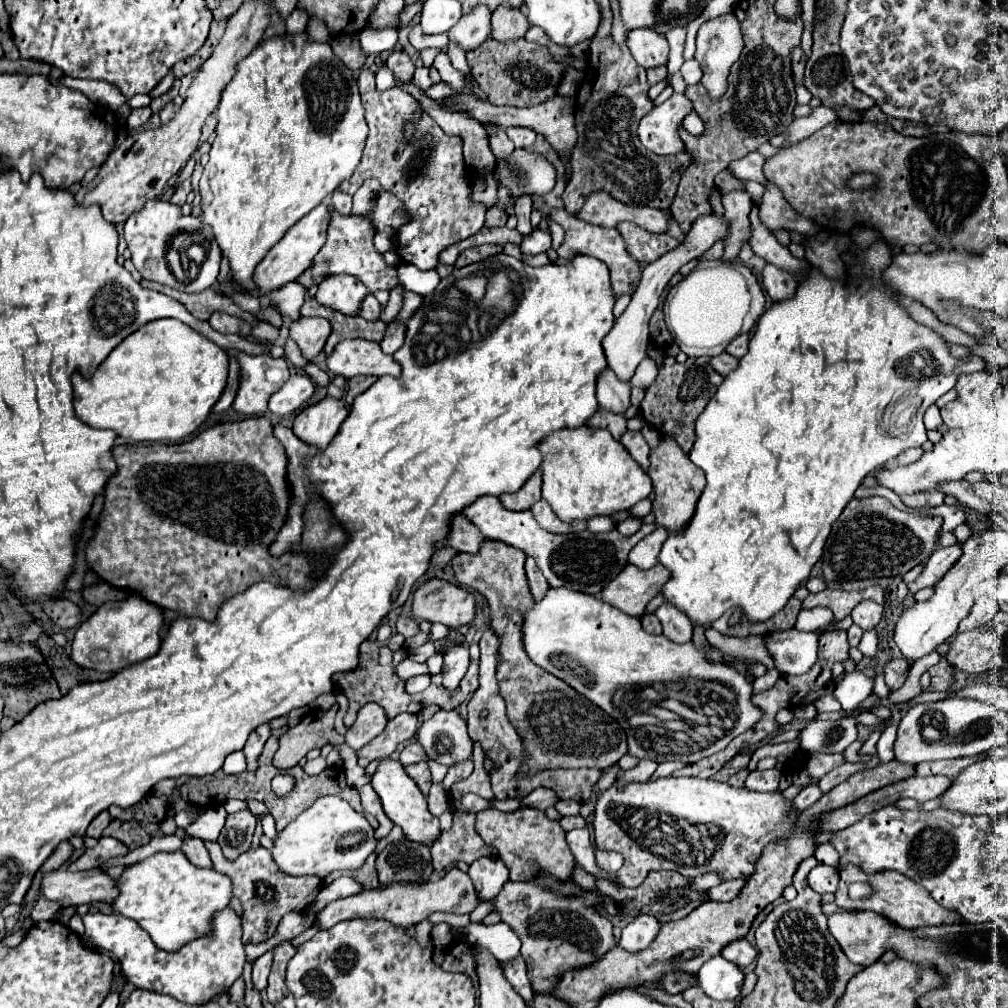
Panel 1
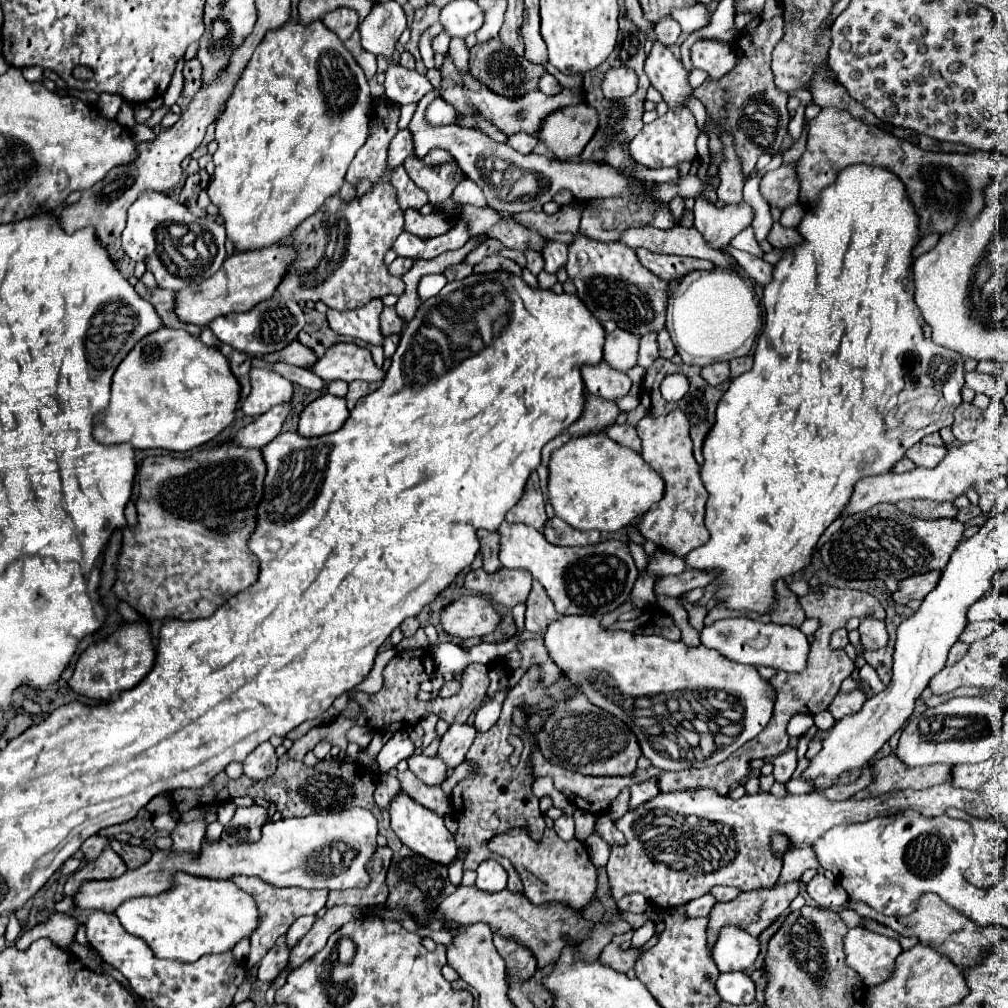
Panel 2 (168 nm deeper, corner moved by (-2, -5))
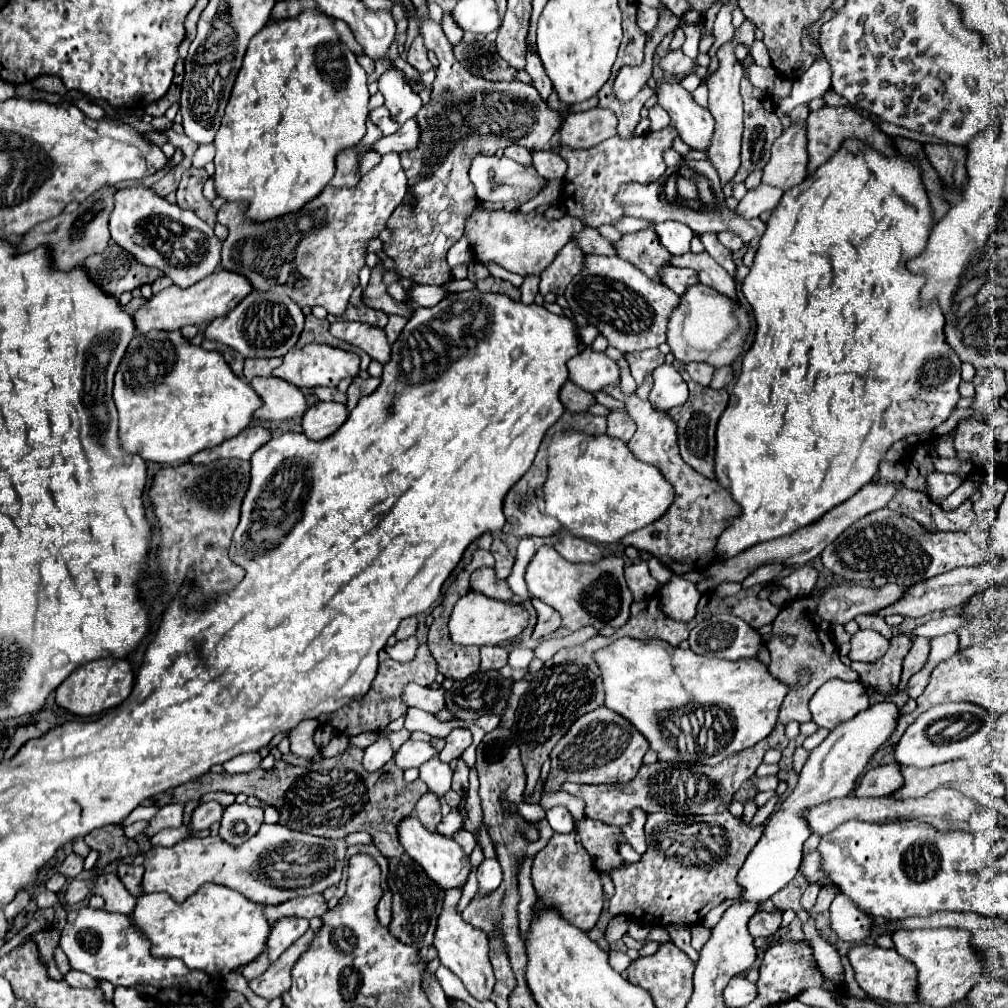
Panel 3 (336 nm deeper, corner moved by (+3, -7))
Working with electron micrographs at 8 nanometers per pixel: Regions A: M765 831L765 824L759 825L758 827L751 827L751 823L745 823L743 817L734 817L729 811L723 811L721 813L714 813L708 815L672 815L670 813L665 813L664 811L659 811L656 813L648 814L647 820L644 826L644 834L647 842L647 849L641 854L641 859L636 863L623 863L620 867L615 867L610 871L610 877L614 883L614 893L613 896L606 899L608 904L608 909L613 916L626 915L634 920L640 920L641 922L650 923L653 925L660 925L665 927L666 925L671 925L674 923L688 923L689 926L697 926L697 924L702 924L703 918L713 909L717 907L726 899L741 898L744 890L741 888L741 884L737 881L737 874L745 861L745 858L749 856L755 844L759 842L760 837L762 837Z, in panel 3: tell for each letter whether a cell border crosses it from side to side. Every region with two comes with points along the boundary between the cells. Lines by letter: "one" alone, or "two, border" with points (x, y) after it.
A: one

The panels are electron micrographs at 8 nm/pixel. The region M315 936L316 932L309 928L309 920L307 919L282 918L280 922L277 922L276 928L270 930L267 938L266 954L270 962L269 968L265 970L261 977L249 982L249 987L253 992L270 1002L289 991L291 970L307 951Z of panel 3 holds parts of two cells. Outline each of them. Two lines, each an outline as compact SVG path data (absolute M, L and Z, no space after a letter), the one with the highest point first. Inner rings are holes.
M282 918L276 928L270 930L267 938L266 954L270 964L275 963L286 949L309 929L309 920Z
M309 928L297 941L294 941L275 963L269 965L261 977L249 982L253 992L270 1002L289 991L291 970L307 951L315 936L316 932Z

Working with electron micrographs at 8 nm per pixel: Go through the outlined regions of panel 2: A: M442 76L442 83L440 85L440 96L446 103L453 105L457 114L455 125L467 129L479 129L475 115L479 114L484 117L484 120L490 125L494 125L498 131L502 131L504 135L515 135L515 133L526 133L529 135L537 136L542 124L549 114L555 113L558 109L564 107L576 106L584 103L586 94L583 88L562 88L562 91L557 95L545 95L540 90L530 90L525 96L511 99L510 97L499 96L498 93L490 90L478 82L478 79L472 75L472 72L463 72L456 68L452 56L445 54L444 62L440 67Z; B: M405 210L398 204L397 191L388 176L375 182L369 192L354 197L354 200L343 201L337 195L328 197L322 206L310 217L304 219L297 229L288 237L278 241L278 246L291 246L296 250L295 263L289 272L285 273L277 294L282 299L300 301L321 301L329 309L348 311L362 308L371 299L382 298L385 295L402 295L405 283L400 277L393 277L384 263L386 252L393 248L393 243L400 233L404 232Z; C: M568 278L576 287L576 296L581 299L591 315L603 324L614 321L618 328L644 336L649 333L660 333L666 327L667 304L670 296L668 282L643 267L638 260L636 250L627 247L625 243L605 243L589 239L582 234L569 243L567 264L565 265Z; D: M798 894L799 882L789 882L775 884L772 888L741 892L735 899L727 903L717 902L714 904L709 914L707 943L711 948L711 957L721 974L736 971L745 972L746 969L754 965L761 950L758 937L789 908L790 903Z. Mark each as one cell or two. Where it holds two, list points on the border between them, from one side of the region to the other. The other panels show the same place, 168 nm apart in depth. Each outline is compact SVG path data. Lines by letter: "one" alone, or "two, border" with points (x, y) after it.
A: one
B: one
C: one
D: two, border (757, 938), (749, 934), (742, 927), (727, 924), (717, 933), (711, 947)

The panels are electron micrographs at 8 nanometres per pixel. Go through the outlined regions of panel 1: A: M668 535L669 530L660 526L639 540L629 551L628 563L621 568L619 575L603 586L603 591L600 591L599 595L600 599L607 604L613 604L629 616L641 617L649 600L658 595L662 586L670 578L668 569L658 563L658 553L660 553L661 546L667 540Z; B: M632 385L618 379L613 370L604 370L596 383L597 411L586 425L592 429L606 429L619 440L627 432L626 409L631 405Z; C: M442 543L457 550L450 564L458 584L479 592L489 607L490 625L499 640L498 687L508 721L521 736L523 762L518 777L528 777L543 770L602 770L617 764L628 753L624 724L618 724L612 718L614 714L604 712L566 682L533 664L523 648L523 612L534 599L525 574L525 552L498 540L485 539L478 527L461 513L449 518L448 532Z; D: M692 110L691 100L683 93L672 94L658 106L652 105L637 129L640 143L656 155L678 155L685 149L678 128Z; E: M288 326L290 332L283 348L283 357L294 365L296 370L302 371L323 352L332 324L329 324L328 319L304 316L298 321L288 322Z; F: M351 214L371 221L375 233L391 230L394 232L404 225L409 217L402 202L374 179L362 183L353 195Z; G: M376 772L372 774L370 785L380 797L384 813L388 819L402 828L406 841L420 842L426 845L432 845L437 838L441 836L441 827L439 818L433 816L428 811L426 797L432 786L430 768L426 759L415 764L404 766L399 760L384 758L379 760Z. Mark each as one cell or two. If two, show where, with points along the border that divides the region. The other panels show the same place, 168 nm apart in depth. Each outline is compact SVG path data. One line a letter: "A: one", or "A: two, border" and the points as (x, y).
A: two, border (628, 563), (633, 563), (640, 568), (649, 568), (658, 563)
B: two, border (598, 406), (611, 411), (623, 415)
C: two, border (484, 538), (475, 552), (457, 551)
D: one
E: two, border (288, 337), (296, 344), (299, 351), (311, 361)
F: one
G: two, border (405, 766), (407, 775), (426, 796)

